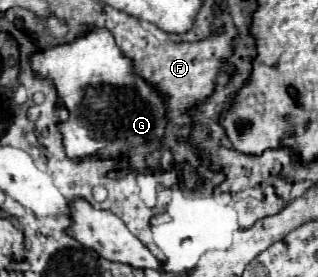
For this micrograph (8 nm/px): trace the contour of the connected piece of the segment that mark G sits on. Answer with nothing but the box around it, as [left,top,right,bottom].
[32,29,166,173]

